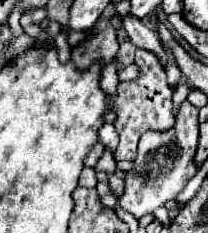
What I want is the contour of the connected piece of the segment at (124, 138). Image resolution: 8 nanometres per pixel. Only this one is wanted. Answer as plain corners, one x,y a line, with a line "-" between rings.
137,49
135,63
141,67
141,75
133,81
121,81
117,87
115,109
119,113
117,113
117,121
113,123
119,133
119,147
115,151
117,161
135,159
137,141
145,131
149,131
149,129
165,131
165,129
171,129
175,123
173,101
171,101
173,89
167,87
167,75
165,75
165,67
161,65
161,61
157,59
155,53
151,53
147,49

